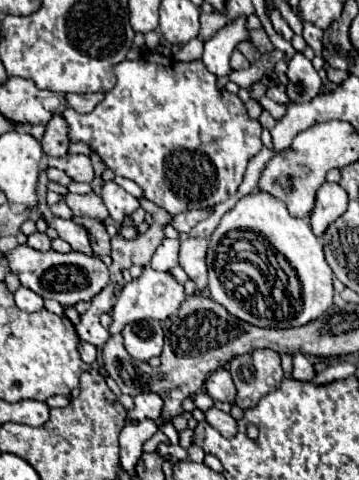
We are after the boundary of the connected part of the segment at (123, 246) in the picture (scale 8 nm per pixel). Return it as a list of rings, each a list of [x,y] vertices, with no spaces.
[[[141,198],[139,200],[141,206],[153,216],[153,224],[145,234],[139,234],[135,240],[125,240],[121,236],[115,236],[111,239],[111,258],[113,264],[109,266],[111,270],[111,280],[117,282],[117,292],[123,288],[123,278],[121,278],[121,270],[123,268],[131,268],[133,265],[145,267],[149,265],[153,254],[157,250],[157,246],[161,244],[161,240],[165,238],[163,228],[167,224],[173,222],[173,218],[159,208],[157,204]]]

